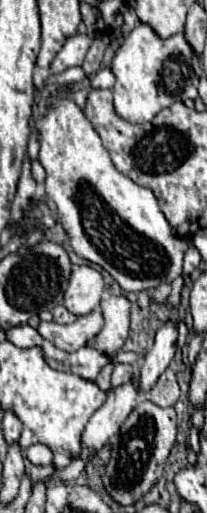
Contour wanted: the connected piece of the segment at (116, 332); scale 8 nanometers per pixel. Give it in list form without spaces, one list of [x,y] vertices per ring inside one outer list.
[[[105,296],[101,300],[101,312],[105,318],[105,326],[88,346],[116,353],[129,334],[129,300],[123,296]]]

